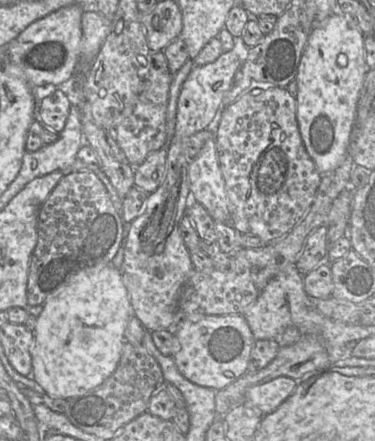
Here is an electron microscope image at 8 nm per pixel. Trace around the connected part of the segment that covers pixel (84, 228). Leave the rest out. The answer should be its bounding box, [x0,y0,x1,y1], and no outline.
[28,170,123,305]

